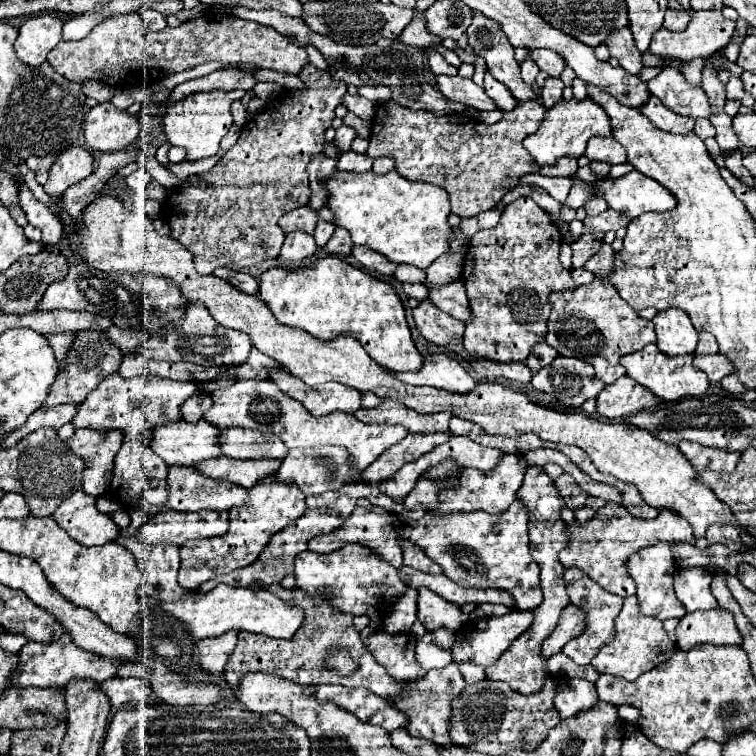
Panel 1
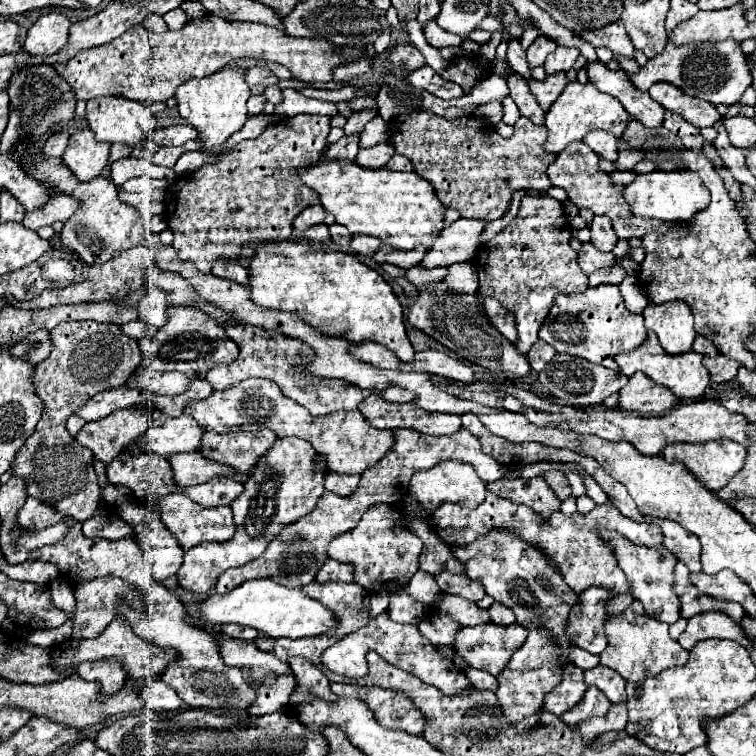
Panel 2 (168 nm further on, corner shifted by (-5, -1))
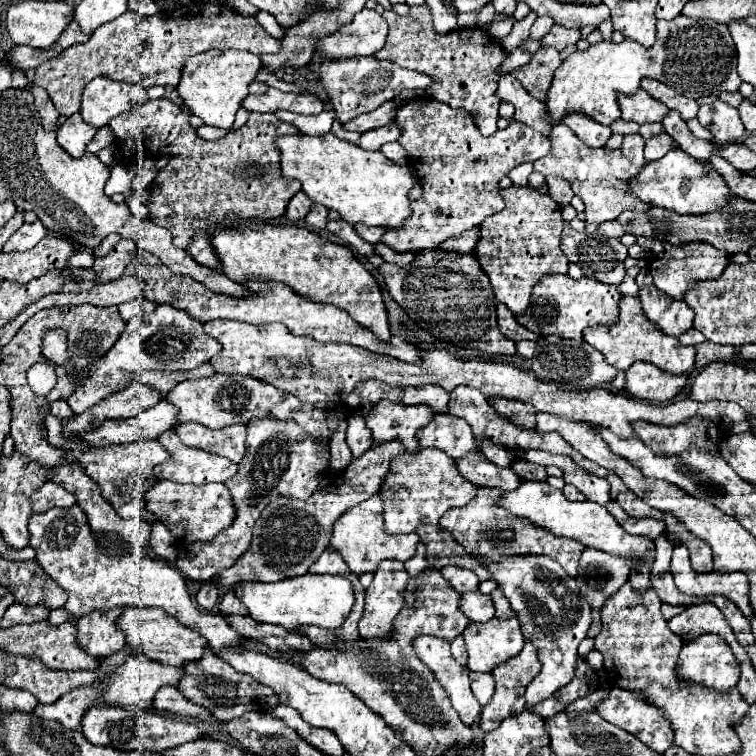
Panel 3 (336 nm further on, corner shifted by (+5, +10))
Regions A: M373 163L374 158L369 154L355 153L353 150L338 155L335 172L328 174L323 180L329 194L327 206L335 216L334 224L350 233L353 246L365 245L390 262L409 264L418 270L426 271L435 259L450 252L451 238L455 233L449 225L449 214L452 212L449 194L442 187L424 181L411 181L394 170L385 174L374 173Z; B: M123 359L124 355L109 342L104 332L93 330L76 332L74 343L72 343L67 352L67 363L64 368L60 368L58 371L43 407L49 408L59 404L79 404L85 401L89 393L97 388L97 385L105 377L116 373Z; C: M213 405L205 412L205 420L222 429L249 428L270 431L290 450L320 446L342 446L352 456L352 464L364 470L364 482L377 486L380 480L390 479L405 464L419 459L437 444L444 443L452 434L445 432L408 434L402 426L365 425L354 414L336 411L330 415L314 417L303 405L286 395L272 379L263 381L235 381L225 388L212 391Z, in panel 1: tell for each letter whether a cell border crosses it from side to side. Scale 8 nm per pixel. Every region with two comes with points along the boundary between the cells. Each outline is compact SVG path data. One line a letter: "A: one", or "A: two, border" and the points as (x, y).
A: two, border (336, 170), (357, 172), (371, 170)
B: one
C: two, border (407, 433), (385, 450), (363, 469)

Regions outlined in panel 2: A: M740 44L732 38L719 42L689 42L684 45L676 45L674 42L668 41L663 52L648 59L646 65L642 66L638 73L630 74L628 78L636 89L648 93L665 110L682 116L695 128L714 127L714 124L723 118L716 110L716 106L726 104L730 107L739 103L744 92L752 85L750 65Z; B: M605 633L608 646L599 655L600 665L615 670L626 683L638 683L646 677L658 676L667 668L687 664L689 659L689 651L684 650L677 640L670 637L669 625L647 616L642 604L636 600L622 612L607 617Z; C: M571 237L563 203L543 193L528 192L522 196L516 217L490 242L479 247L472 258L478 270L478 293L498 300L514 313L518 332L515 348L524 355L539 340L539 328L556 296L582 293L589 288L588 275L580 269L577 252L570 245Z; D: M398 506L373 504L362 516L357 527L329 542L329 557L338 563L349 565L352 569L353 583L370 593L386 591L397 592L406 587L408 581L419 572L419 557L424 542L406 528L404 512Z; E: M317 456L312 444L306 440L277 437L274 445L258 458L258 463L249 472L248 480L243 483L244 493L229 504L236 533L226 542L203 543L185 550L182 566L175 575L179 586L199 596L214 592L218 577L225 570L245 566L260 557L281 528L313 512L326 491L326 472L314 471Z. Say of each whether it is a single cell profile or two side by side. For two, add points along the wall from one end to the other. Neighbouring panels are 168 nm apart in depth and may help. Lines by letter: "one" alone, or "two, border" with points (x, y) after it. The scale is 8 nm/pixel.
A: two, border (647, 92), (654, 83), (666, 81), (678, 87), (684, 93), (701, 98), (715, 107)
B: one
C: one
D: one
E: one

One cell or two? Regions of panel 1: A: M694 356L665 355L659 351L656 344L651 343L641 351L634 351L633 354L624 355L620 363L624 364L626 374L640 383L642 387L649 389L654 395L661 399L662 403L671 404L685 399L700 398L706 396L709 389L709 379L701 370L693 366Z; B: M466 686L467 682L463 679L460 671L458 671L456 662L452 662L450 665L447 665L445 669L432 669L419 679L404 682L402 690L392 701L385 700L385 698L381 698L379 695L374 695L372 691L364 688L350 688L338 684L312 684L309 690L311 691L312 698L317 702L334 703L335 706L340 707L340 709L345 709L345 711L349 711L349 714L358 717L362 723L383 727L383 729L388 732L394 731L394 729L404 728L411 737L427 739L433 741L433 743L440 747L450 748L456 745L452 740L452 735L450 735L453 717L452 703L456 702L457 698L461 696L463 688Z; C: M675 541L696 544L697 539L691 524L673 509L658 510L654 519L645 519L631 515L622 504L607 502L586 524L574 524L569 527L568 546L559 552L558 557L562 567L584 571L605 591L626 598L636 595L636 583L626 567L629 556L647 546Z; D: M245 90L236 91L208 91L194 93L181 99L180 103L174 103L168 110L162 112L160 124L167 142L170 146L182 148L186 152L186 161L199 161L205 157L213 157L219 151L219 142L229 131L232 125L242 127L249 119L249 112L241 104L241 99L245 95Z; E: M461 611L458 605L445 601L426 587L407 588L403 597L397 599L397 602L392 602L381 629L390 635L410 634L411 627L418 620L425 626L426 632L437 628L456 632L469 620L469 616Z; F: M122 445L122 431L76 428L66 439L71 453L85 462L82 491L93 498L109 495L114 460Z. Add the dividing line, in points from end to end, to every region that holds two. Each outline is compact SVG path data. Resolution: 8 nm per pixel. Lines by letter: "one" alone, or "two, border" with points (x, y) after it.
A: one
B: two, border (391, 701), (405, 717), (404, 728)
C: one
D: two, border (239, 101), (236, 99), (229, 108), (234, 123)
E: two, border (417, 589), (415, 599), (416, 617), (418, 619)
F: one

